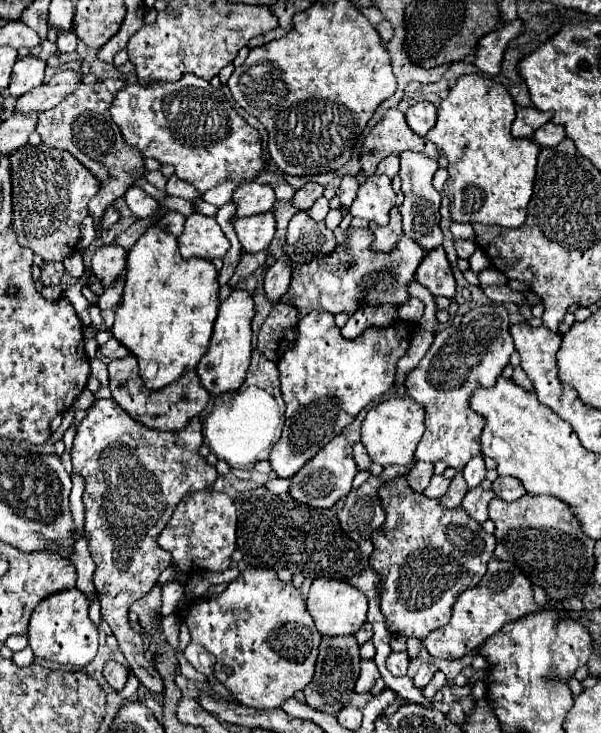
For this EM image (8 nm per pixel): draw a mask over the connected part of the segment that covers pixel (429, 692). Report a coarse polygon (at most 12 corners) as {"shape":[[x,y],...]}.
{"shape":[[441,671],[423,689],[427,699],[433,699],[447,681]]}

